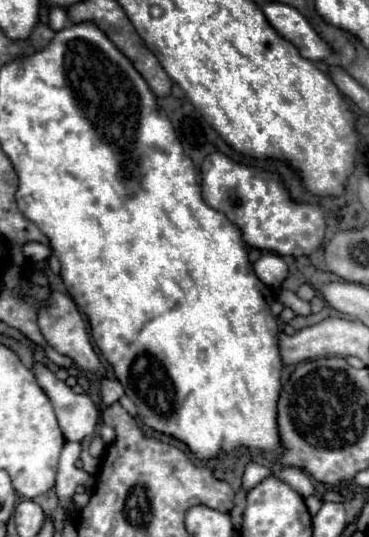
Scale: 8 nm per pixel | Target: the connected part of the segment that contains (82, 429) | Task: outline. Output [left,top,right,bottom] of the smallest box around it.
[33,364,99,442]

